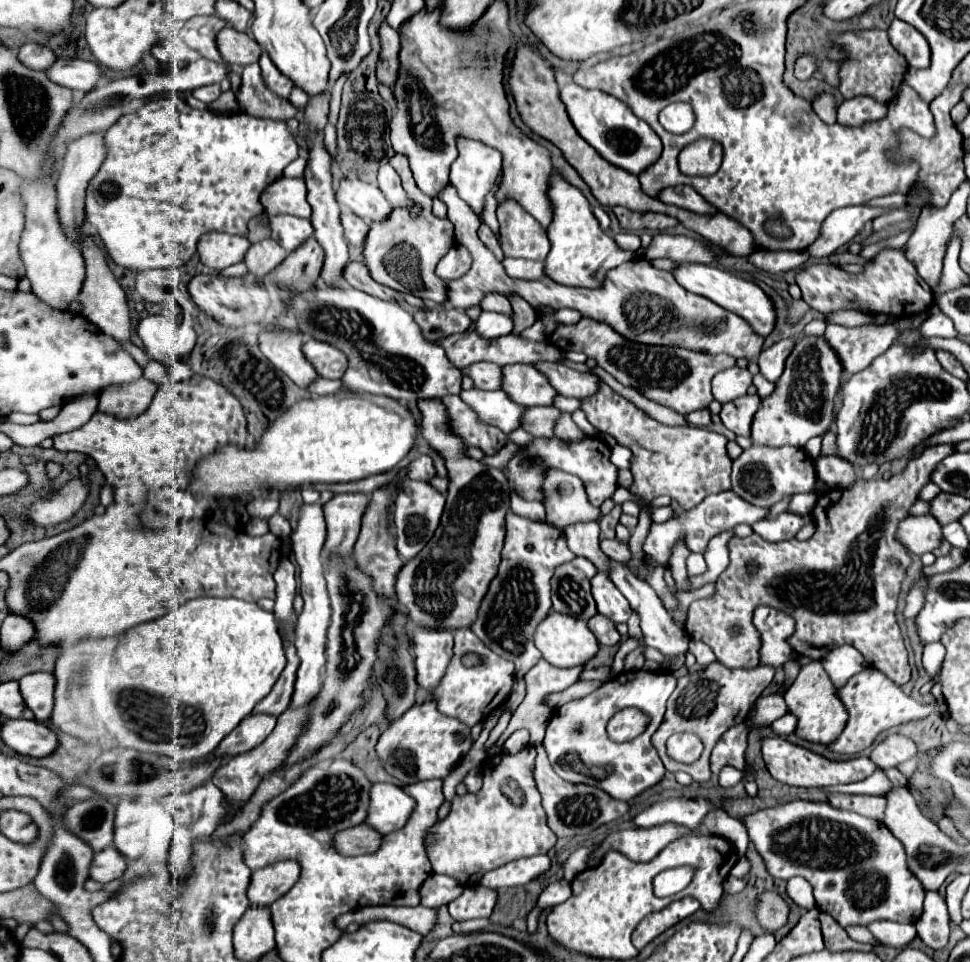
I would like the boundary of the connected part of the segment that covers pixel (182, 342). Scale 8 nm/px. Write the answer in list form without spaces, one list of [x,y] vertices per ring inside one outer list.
[[[148,315],[136,327],[138,337],[150,359],[166,365],[170,359],[186,361],[188,351],[196,345],[194,331],[180,331],[180,325],[170,323],[164,315]]]

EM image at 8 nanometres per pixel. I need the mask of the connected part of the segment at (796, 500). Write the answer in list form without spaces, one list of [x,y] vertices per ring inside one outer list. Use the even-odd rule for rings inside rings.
[[[800,493],[800,495],[794,495],[792,501],[790,501],[790,507],[788,511],[792,513],[798,513],[798,515],[808,515],[816,503],[816,493]]]

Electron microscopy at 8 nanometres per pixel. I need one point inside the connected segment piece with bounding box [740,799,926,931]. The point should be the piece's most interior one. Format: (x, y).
(857, 868)

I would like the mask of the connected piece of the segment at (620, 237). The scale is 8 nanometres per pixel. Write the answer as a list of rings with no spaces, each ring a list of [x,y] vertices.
[[[618,233],[618,235],[614,235],[614,239],[622,249],[630,249],[634,253],[640,249],[640,237],[634,233]]]

